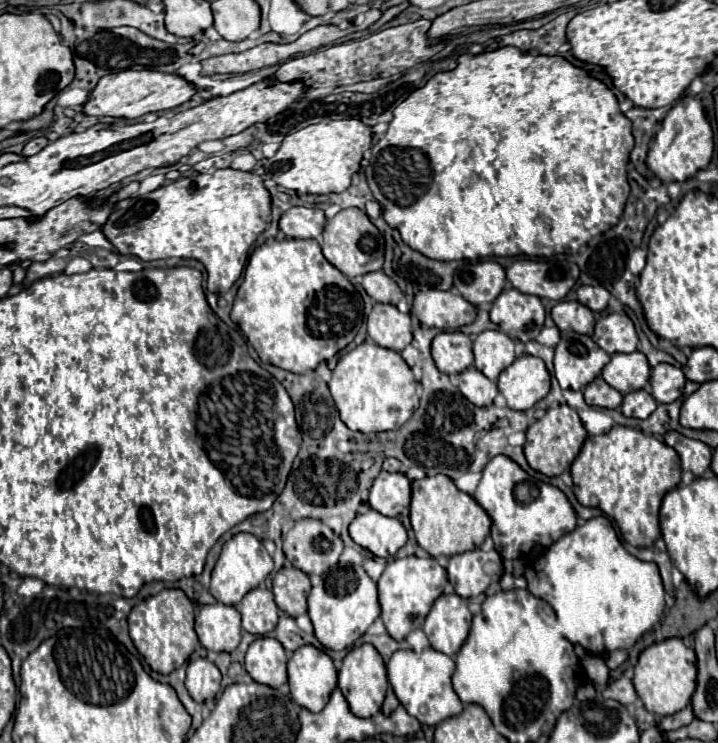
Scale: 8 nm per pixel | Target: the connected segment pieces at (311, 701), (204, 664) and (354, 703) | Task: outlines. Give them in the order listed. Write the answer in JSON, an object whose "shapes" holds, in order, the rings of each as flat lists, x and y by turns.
{"shapes":[[[303,645,289,657,287,671,293,701,309,711,321,711,337,687,337,669,331,657,313,645]],[[201,657,193,659,187,665,185,687,197,703,203,703,207,699,215,699,221,689,221,673,211,661,201,659]],[[369,643,353,647,347,657,343,659,343,665,339,669,339,689,345,695,345,699,351,705,351,711,357,717,369,717,369,715,377,715,381,711,383,699,385,699,385,691,389,687,387,681,387,671,385,671,385,663,381,659,381,655,377,655,377,649]]]}

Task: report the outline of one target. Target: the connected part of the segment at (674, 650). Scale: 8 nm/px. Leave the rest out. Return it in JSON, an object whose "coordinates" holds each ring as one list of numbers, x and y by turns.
{"coordinates":[[677,637,665,639,661,643,647,647,639,655,633,685,637,689,639,699,645,703,647,711,651,711,659,717,665,717,665,715,673,715,673,713,685,709,691,703,695,683,697,683,695,651,685,647,685,643,681,639,677,639]]}

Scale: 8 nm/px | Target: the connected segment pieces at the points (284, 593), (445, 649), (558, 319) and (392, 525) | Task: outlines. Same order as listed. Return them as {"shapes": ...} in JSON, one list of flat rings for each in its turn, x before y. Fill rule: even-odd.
{"shapes":[[[283,567,272,580,275,603,281,611,297,617,307,613,307,595,311,591,311,581,303,571,293,567]],[[455,593,441,595,423,623,431,647,445,655,455,655,461,649,469,635,469,627,471,611,467,609,467,601]],[[559,301,551,309,551,319,561,331,577,331,577,333,591,333,593,331,593,313,589,307,577,301]],[[365,509,365,513,359,513,349,525,349,533,357,545,383,559,393,557,407,543,403,523,395,517,385,517,375,509]]]}

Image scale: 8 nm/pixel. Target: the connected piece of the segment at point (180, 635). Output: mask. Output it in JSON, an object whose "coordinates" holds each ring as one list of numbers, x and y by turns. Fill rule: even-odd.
{"coordinates":[[163,589,137,603,129,613,129,635,147,665,157,673,171,673,181,667,197,647,197,633,193,629,195,605,181,589]]}

